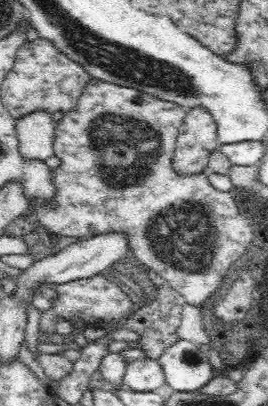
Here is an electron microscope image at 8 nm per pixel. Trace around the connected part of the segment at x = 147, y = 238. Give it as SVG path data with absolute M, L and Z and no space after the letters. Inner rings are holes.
M92 79L92 80L91 80L91 84L89 84L89 86L87 86L87 88L85 88L85 94L81 94L81 100L79 100L79 103L78 103L78 105L77 105L77 106L76 106L76 107L75 107L75 108L74 108L74 109L71 109L71 110L70 110L70 111L69 111L69 114L67 114L67 115L65 115L65 117L64 117L64 118L63 118L63 119L62 119L62 121L61 121L61 122L60 122L60 123L59 123L59 128L57 128L57 139L56 139L56 143L55 143L55 144L54 144L54 145L55 145L55 148L56 148L56 156L57 156L57 157L59 157L59 158L60 158L60 159L61 159L61 165L60 165L60 166L59 166L59 167L58 167L58 168L56 168L56 169L55 169L55 170L53 170L53 171L52 171L52 175L53 175L53 178L52 178L52 181L53 181L53 185L55 185L55 195L54 195L54 196L53 196L53 198L51 198L51 199L35 199L35 200L34 200L34 204L33 204L33 206L34 206L34 210L33 210L33 212L34 212L34 214L35 214L35 215L36 215L36 219L37 219L37 221L38 221L38 222L40 222L40 223L41 223L41 224L42 224L42 225L43 225L43 226L44 226L44 227L45 227L45 228L46 228L46 230L47 230L47 232L48 232L48 233L49 233L49 234L51 234L51 235L52 235L52 236L53 236L53 237L54 237L54 236L63 236L63 237L67 237L67 238L73 238L73 240L76 240L76 241L82 241L82 240L83 240L83 239L90 239L90 238L91 238L91 237L94 237L94 236L97 236L97 235L106 235L106 234L107 234L107 233L121 233L121 235L123 235L123 236L125 236L125 239L127 239L127 242L129 242L129 243L130 243L130 248L131 248L131 254L133 254L133 255L134 255L134 256L135 256L135 258L137 258L137 259L139 259L139 260L140 260L140 261L141 261L141 262L142 262L142 264L145 264L145 266L148 266L148 267L149 267L149 268L150 268L150 269L151 269L151 270L154 270L154 271L155 271L155 272L157 272L157 274L159 274L159 276L161 276L161 277L162 277L162 278L163 278L163 279L164 279L164 280L165 280L165 281L167 281L167 282L168 282L168 283L169 283L169 284L170 284L170 285L171 285L171 286L172 286L172 287L173 287L173 288L174 288L174 289L175 289L175 290L177 290L177 292L179 292L179 294L182 294L182 295L183 295L183 298L184 298L184 299L185 299L185 300L187 300L187 302L188 302L188 303L189 303L189 304L193 304L193 305L199 305L199 306L200 306L200 305L203 305L203 304L204 304L204 303L205 303L205 300L209 300L209 298L211 298L211 296L213 296L213 295L214 295L214 294L215 294L215 296L217 296L217 298L218 298L218 295L219 295L219 293L220 293L220 290L221 290L221 286L217 286L217 288L219 288L219 292L217 292L217 290L215 290L215 292L213 292L213 290L191 290L191 292L189 292L189 290L187 290L187 292L185 292L185 290L183 290L183 288L185 288L185 286L189 286L189 282L191 282L191 280L187 280L187 278L189 278L189 276L195 276L195 272L201 272L201 270L203 270L203 272L205 272L205 266L207 266L207 264L211 264L211 258L213 258L213 250L215 250L215 241L216 241L216 239L215 239L215 238L214 238L214 230L213 230L213 228L211 228L211 224L213 224L213 226L215 226L215 228L217 228L217 224L219 224L219 222L221 222L221 220L223 220L223 222L225 222L225 220L231 220L231 218L235 218L235 216L239 216L239 212L223 212L223 210L229 210L229 208L231 208L231 210L237 210L237 208L238 208L238 202L236 202L236 199L235 199L235 198L233 198L233 194L229 194L229 192L221 192L221 191L217 191L217 189L215 189L215 187L214 187L214 186L213 186L213 185L212 185L212 184L211 184L211 181L210 181L210 178L209 178L209 177L208 177L208 176L209 176L209 174L208 174L208 173L205 173L205 172L203 172L203 173L199 173L199 174L181 174L181 173L180 173L180 172L177 172L177 171L176 171L176 170L175 170L175 169L174 169L174 168L173 168L173 165L172 165L172 158L173 158L173 157L174 157L174 152L175 152L175 151L176 151L176 140L177 140L177 139L178 139L178 138L179 138L179 136L181 136L181 132L183 132L183 124L185 124L185 116L187 116L187 112L188 112L188 110L187 110L187 109L186 109L186 108L185 108L185 107L183 107L183 108L181 108L181 107L180 107L180 106L179 106L179 105L176 105L176 104L175 104L175 103L171 103L171 102L167 102L167 101L163 101L163 100L161 100L161 99L159 99L159 98L156 98L156 97L153 97L153 96L150 96L150 95L147 95L147 94L143 94L143 93L141 93L141 92L138 92L138 91L137 91L137 90L134 90L134 88L122 88L122 87L121 87L121 86L116 86L116 85L115 85L115 84L110 84L110 83L109 83L109 82L107 82L107 83L105 83L105 82L102 82L102 81L101 81L101 80L95 80L95 79ZM183 208L189 208L189 212L187 212L187 226L183 226L183 219L182 219L182 217L181 217L181 216L182 216L182 213L181 213L181 210L182 210L182 209L183 209Z

